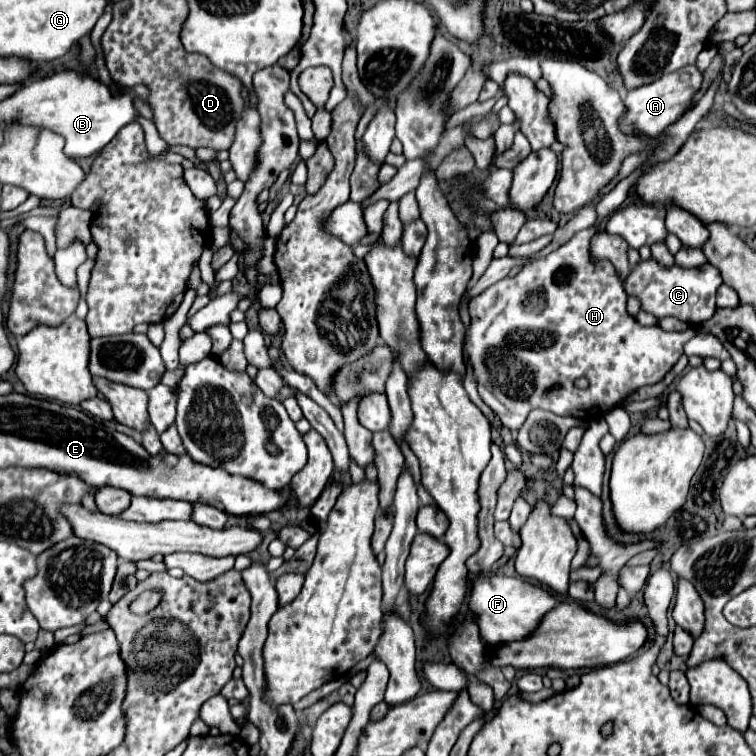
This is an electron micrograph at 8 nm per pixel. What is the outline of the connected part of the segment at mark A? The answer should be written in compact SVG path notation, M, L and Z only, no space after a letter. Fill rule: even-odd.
M684 66L678 72L664 74L664 78L658 78L656 82L644 84L636 90L628 90L624 96L626 112L620 118L620 130L626 134L640 134L640 136L660 136L666 126L676 122L684 110L690 104L690 98L696 94L696 90L702 84L702 72L698 72L696 66Z

